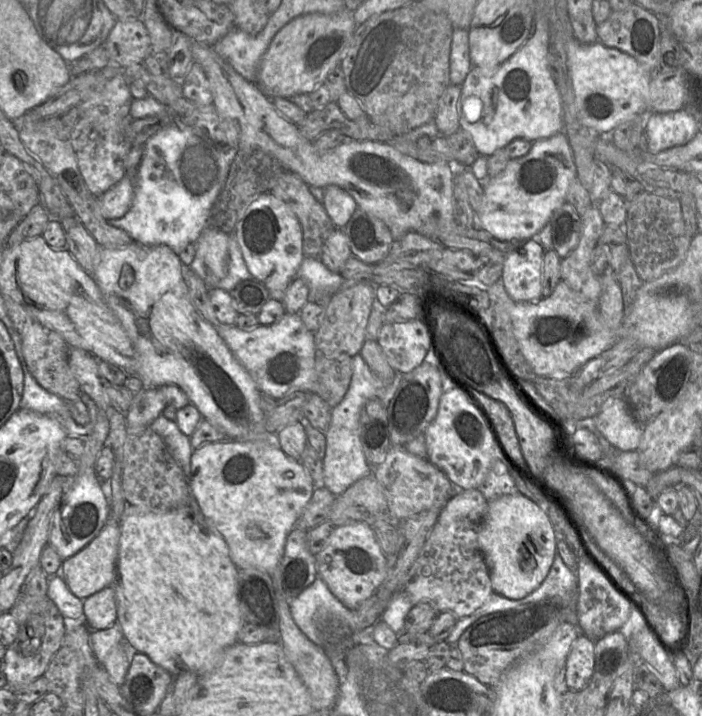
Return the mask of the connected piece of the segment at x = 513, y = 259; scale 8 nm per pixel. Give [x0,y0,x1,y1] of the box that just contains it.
[502,239,545,302]

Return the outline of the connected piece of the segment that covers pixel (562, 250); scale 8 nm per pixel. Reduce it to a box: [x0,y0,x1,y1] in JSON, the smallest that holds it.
[552,202,582,257]

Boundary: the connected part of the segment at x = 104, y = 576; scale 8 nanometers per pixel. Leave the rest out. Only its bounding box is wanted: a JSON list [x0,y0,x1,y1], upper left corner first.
[60,461,125,600]

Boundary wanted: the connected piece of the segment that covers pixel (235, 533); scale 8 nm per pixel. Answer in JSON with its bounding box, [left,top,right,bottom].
[189,441,315,578]

